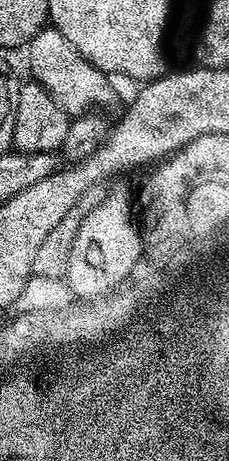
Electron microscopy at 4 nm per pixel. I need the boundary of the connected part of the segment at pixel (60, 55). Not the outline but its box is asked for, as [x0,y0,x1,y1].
[26,26,112,118]

